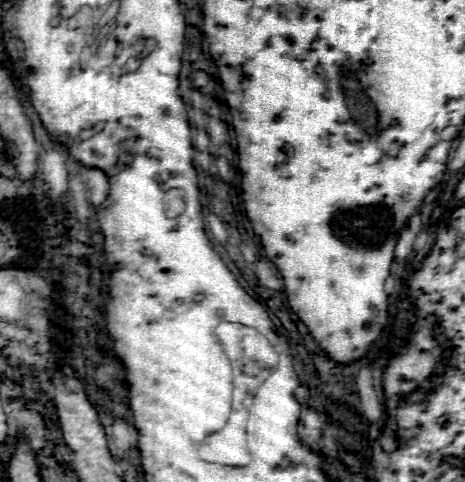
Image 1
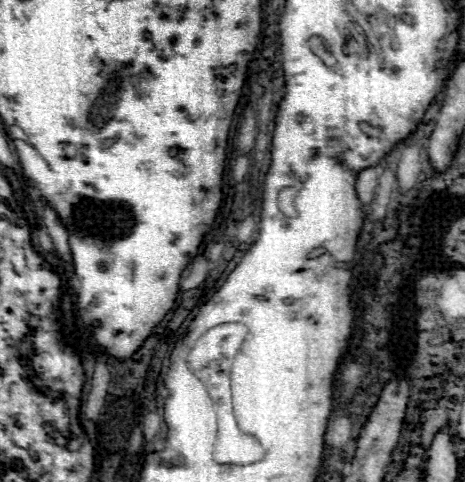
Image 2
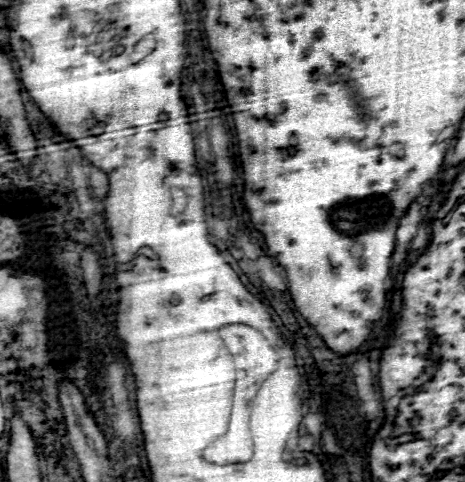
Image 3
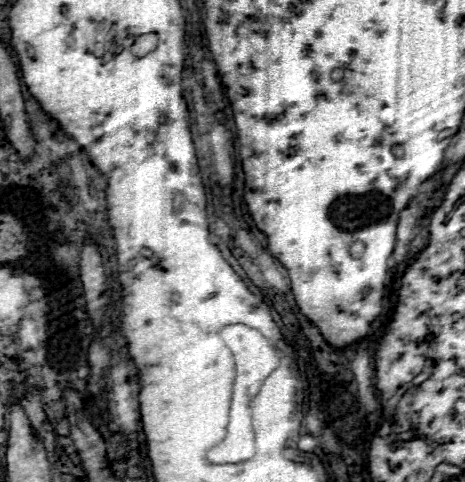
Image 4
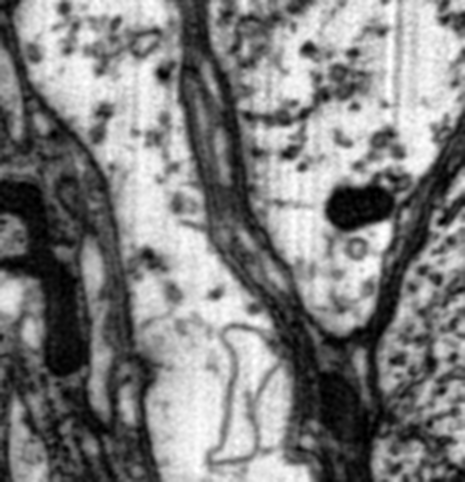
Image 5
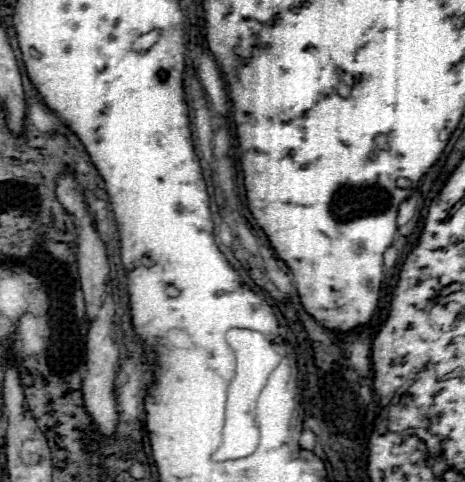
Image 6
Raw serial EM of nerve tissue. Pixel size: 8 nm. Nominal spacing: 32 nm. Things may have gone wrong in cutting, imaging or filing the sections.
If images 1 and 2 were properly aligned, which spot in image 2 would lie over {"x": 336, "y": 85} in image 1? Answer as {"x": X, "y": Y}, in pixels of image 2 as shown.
{"x": 128, "y": 85}

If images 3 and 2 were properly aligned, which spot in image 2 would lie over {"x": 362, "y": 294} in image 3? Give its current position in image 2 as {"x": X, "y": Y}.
{"x": 102, "y": 294}

